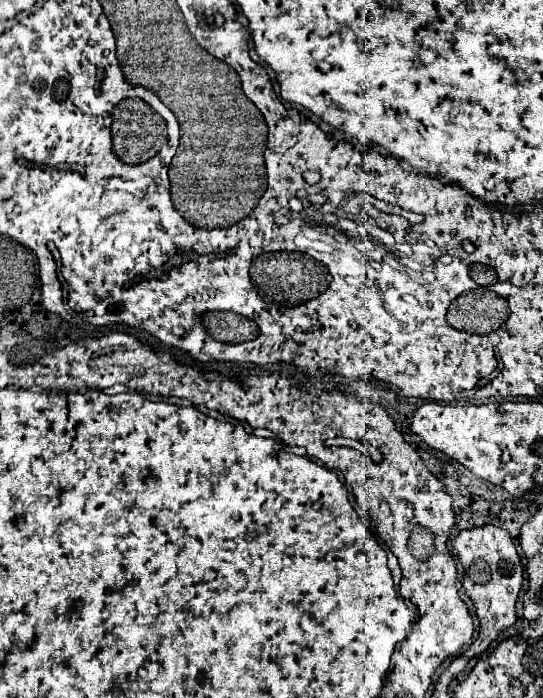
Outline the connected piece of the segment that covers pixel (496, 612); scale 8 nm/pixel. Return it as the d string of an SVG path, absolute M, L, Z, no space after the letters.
M486 524L480 528L464 530L460 532L454 542L454 550L458 552L458 558L466 570L462 586L466 594L472 598L476 606L476 616L480 620L480 636L474 640L464 653L464 658L470 660L483 652L490 646L490 642L502 634L506 628L514 626L516 622L516 600L524 582L524 568L520 564L520 556L516 552L516 546L508 534L508 530Z

